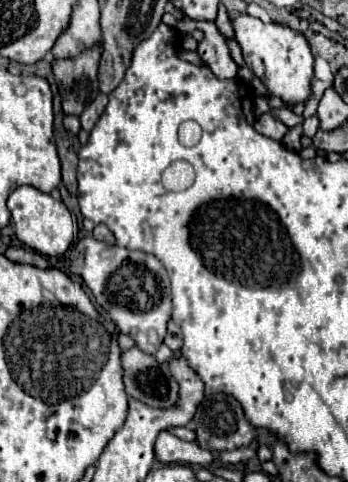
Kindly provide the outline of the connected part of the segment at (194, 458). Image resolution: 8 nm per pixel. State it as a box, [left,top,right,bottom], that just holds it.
[154,431,212,465]

